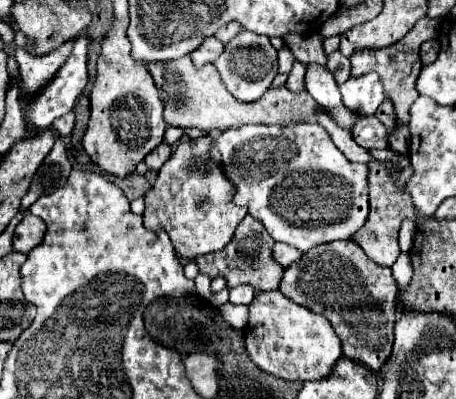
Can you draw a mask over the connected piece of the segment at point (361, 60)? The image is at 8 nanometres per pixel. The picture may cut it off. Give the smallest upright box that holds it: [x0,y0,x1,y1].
[349,19,439,123]

